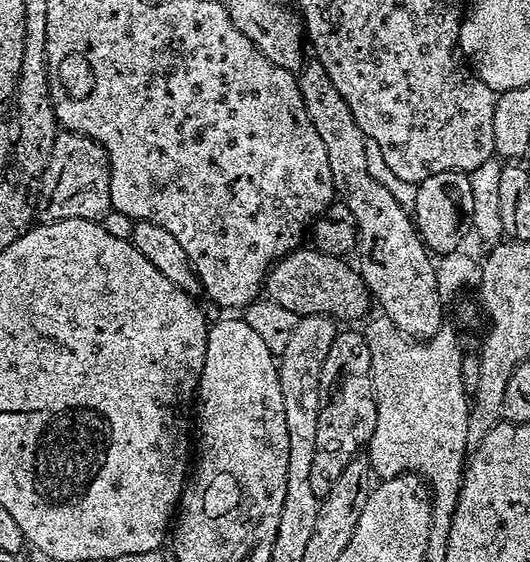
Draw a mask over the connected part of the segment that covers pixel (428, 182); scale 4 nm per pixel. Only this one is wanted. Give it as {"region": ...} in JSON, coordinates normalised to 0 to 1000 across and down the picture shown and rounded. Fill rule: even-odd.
{"region":[[[872,302],[819,306],[783,333],[781,393],[792,425],[817,454],[836,456],[870,443],[868,429],[887,409],[892,386],[892,336],[885,311]]]}

